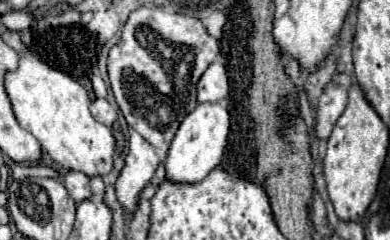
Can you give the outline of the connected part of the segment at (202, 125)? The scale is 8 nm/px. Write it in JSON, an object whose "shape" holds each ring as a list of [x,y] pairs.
{"shape":[[[197,104],[197,108],[185,116],[171,142],[165,160],[167,178],[173,182],[189,182],[189,184],[203,180],[221,162],[227,146],[227,138],[229,138],[227,108],[223,104]]]}

